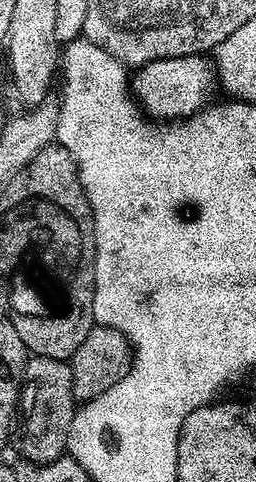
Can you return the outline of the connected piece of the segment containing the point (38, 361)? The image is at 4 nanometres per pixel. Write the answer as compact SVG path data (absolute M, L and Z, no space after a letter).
M31 356L26 362L26 376L20 398L20 424L16 445L21 456L35 465L50 463L67 452L70 428L74 422L76 398L69 361Z

